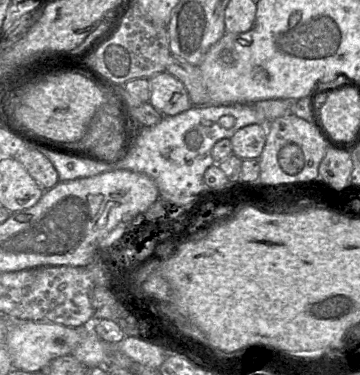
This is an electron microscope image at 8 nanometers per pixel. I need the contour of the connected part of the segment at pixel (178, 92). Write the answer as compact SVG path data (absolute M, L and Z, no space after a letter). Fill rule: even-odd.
M167 71L149 78L149 103L164 117L175 116L192 107L184 84Z

